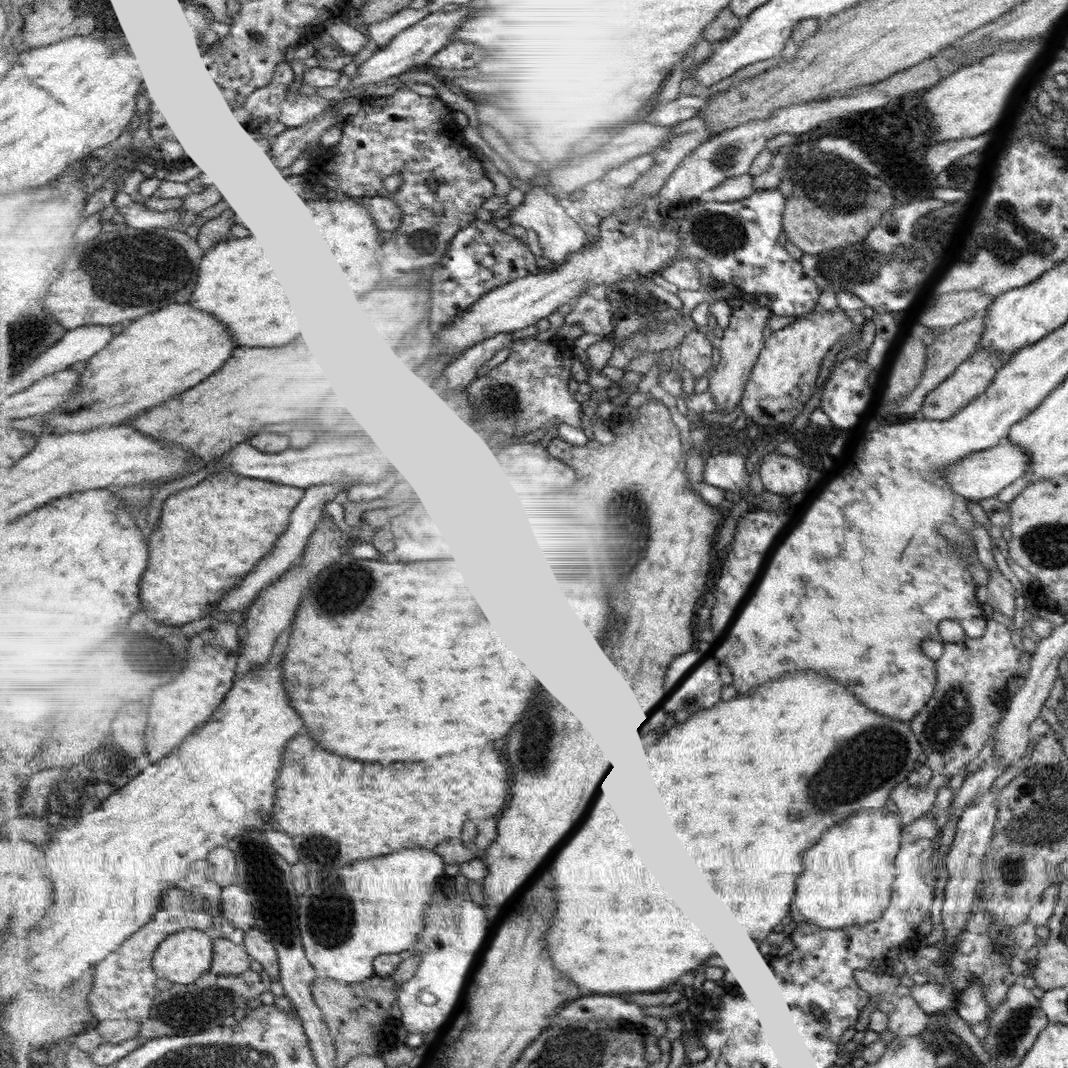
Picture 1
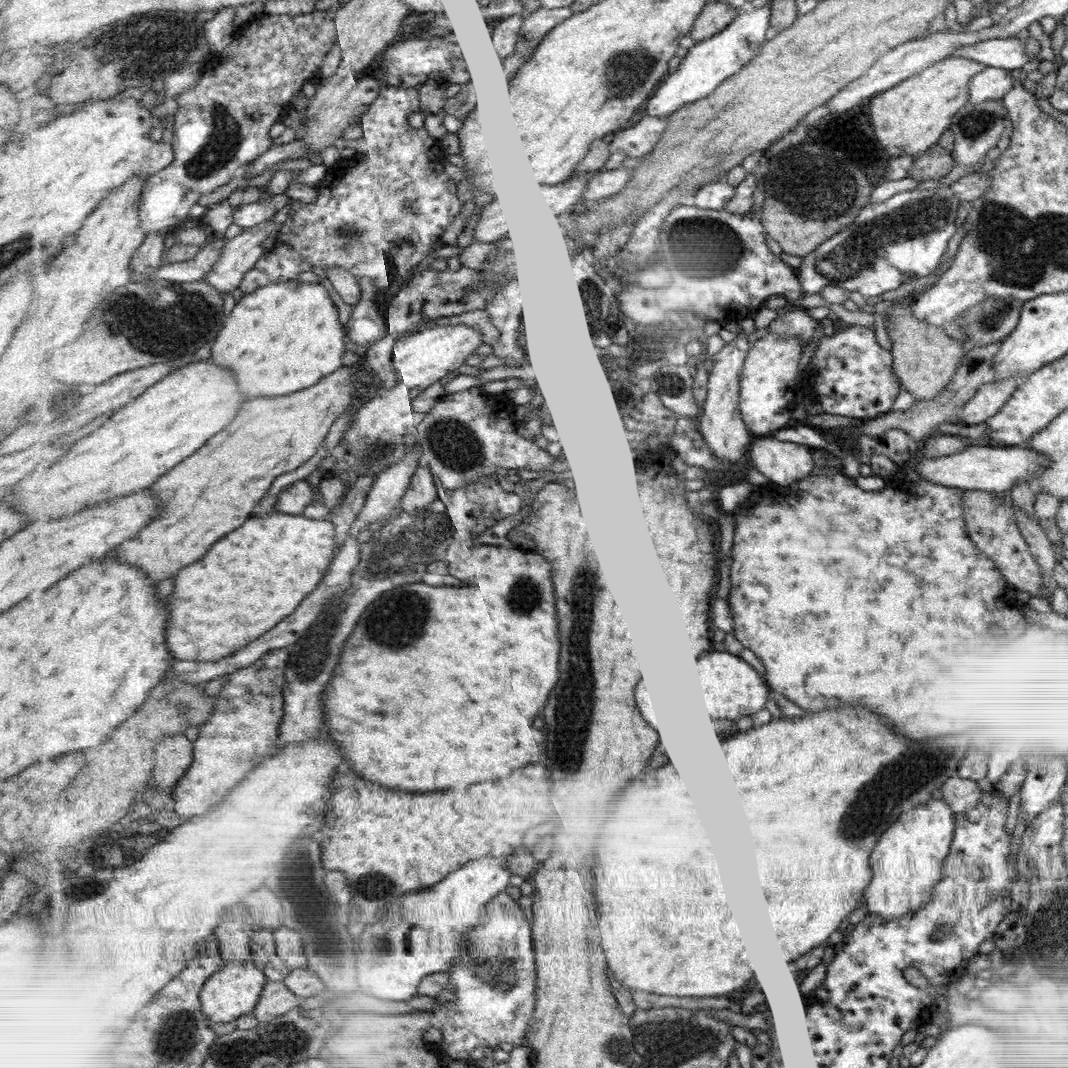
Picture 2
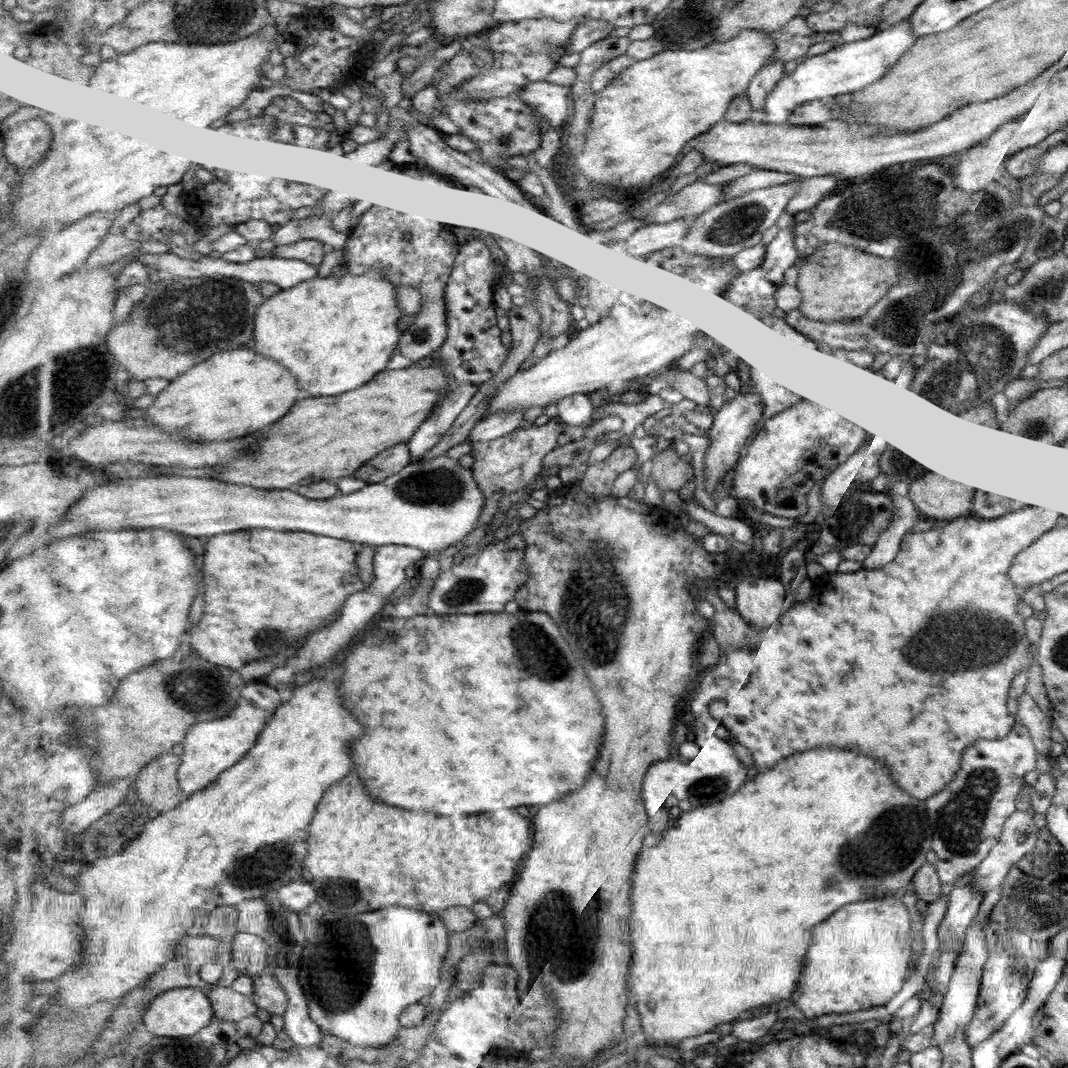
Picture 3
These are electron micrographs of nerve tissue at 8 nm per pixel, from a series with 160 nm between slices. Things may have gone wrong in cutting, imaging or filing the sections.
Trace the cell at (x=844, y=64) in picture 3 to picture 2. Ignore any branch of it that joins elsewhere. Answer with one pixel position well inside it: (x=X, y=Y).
(x=709, y=64)

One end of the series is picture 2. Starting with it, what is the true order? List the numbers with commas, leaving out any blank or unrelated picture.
2, 1, 3

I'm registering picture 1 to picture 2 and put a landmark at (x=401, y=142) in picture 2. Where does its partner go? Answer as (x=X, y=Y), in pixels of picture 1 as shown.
(x=426, y=113)

